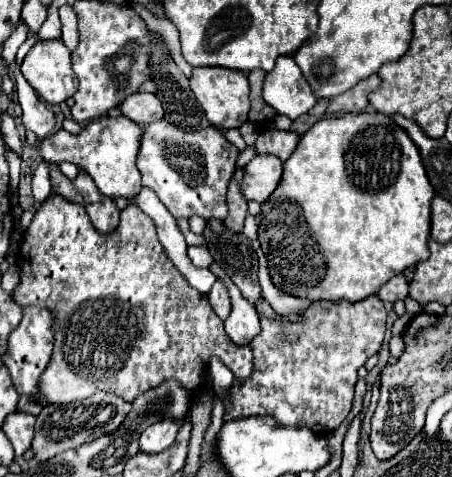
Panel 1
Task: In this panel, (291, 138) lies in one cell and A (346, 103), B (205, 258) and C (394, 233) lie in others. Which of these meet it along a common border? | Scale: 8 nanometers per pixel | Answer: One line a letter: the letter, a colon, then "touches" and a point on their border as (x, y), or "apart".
A: apart
B: apart
C: touches (294, 149)

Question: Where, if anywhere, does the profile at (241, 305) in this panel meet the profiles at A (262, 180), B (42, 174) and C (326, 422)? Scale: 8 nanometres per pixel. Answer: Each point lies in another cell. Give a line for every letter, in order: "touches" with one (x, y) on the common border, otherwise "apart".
A: apart
B: apart
C: touches (259, 330)

